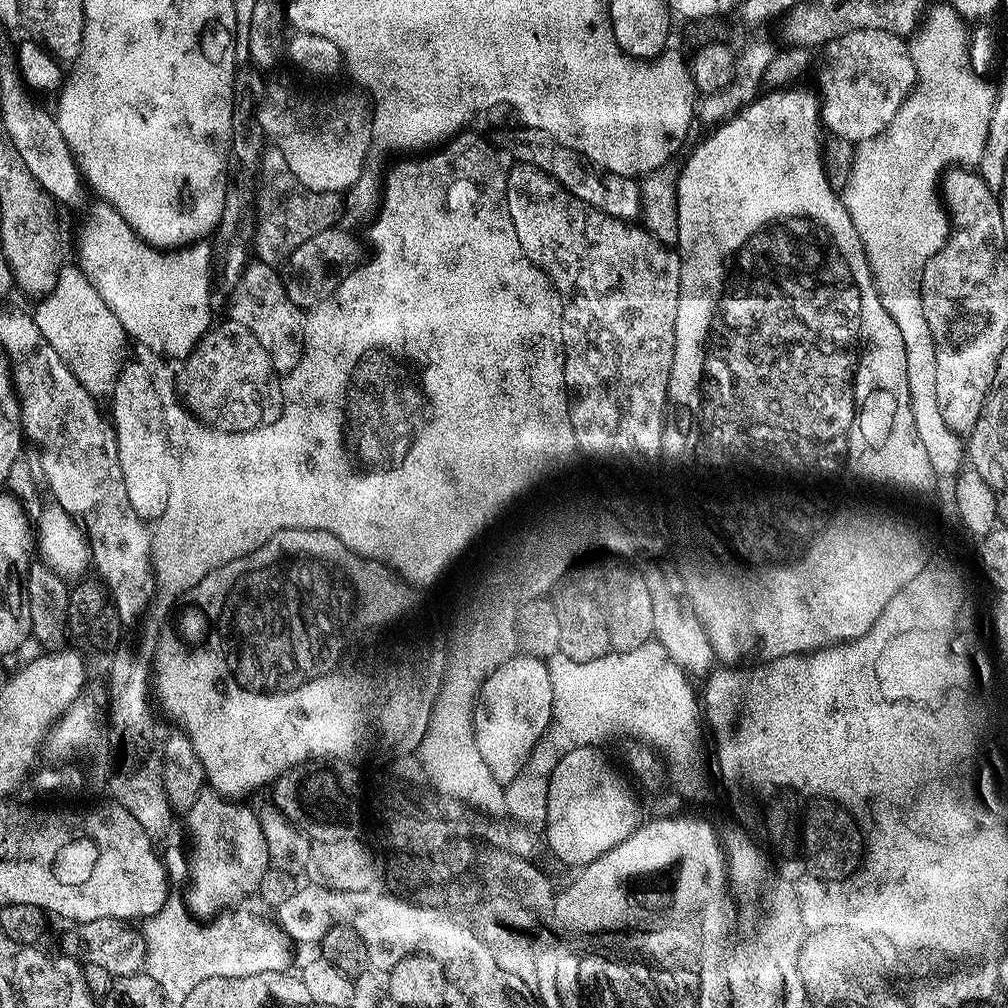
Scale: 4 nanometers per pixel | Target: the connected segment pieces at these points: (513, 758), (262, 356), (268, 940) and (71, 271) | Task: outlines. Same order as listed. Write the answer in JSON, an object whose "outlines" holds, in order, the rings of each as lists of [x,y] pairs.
{"outlines":[[[[527,654],[510,657],[506,662],[502,662],[502,666],[498,666],[498,670],[494,670],[494,674],[490,674],[490,678],[486,678],[484,684],[480,685],[480,693],[475,702],[474,742],[478,742],[478,751],[486,761],[490,774],[494,774],[494,778],[498,778],[500,784],[509,784],[514,778],[518,778],[536,745],[547,737],[544,735],[552,728],[552,711],[556,703],[547,663],[539,656]]],[[[225,322],[217,323],[198,341],[196,349],[185,356],[179,365],[180,373],[174,376],[174,387],[182,397],[183,403],[210,428],[219,432],[255,432],[262,426],[272,424],[284,409],[284,393],[278,373],[272,369],[262,342],[246,330],[246,326]]],[[[170,898],[156,916],[143,921],[142,931],[146,942],[146,975],[160,987],[160,992],[169,1005],[178,1006],[198,986],[198,982],[206,982],[206,978],[242,978],[250,974],[266,974],[267,972],[285,971],[284,944],[286,937],[275,923],[267,924],[264,920],[216,920],[213,924],[201,922],[192,924],[192,920],[182,918],[178,914],[181,901]]],[[[65,263],[54,282],[54,290],[39,297],[37,304],[40,305],[34,308],[34,315],[38,322],[38,330],[42,330],[46,342],[50,342],[50,346],[54,346],[54,350],[62,358],[64,365],[74,373],[78,382],[82,382],[82,386],[89,394],[97,398],[111,397],[112,388],[120,376],[120,369],[126,364],[124,351],[127,350],[128,344],[130,345],[130,337],[118,322],[118,318],[114,318],[110,306],[106,306],[106,302],[102,302],[98,290],[94,290],[94,286],[88,281],[86,274],[75,263]]]]}

